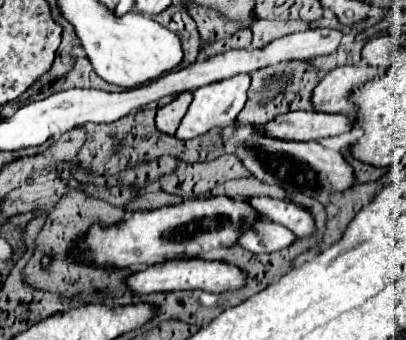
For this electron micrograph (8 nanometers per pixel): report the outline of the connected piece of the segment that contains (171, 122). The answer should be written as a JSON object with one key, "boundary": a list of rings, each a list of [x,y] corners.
{"boundary":[[[182,92],[172,102],[162,106],[156,116],[156,128],[164,134],[174,134],[180,120],[184,118],[190,102],[192,102],[192,92]]]}

